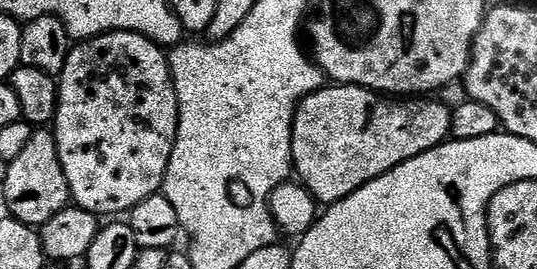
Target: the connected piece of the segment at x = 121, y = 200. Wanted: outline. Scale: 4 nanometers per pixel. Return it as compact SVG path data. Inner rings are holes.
M111 30L108 34L79 41L73 47L61 75L57 79L57 84L58 107L52 123L52 133L56 140L56 148L60 152L60 164L64 168L64 176L68 180L73 205L99 216L105 216L105 214L122 216L134 210L136 204L140 204L140 200L148 200L148 196L159 193L168 172L168 160L172 156L172 148L176 144L176 132L178 131L178 97L170 75L170 60L167 51L152 40L148 40L143 34L134 34L130 30Z

